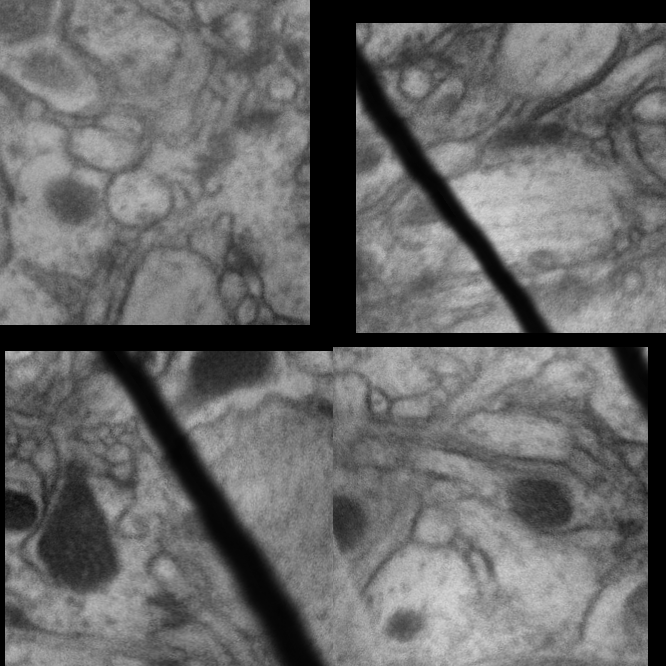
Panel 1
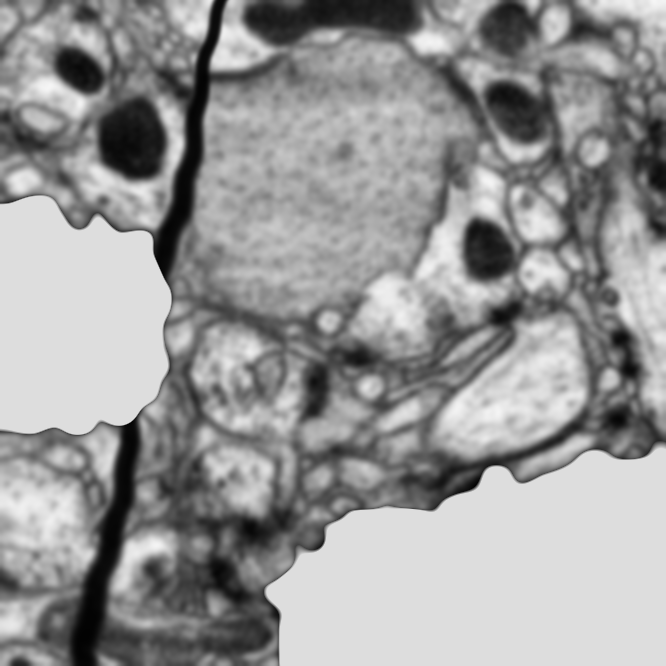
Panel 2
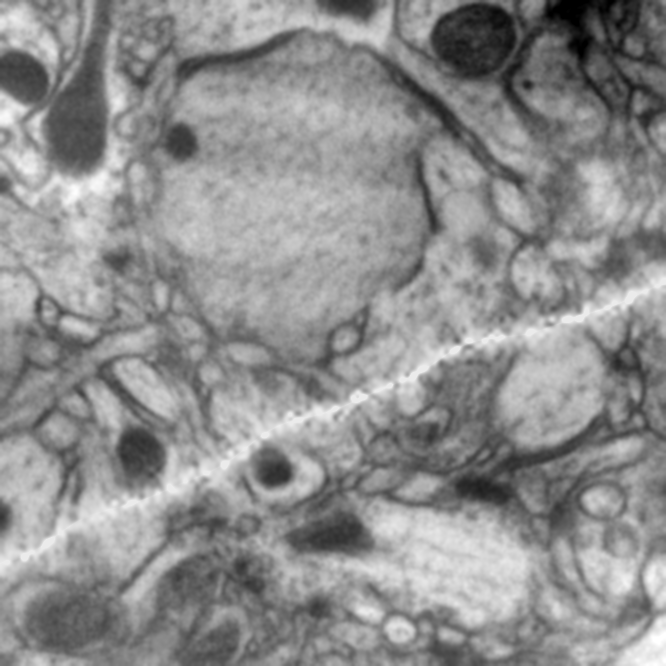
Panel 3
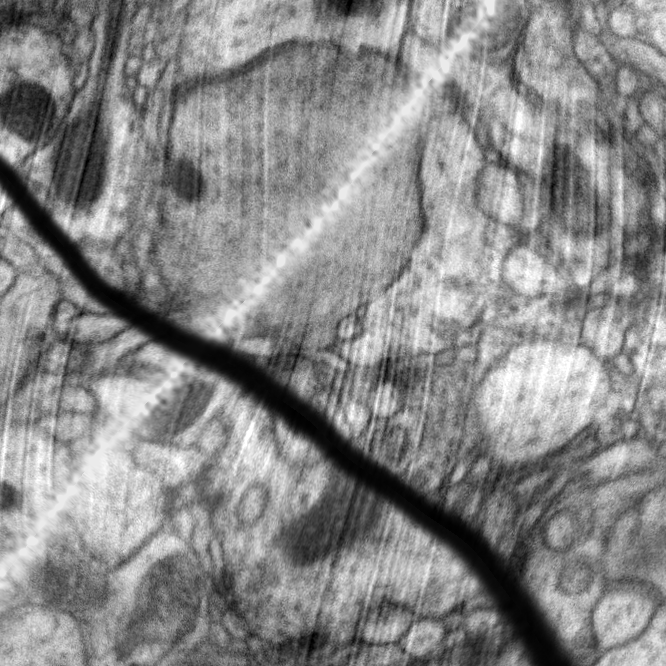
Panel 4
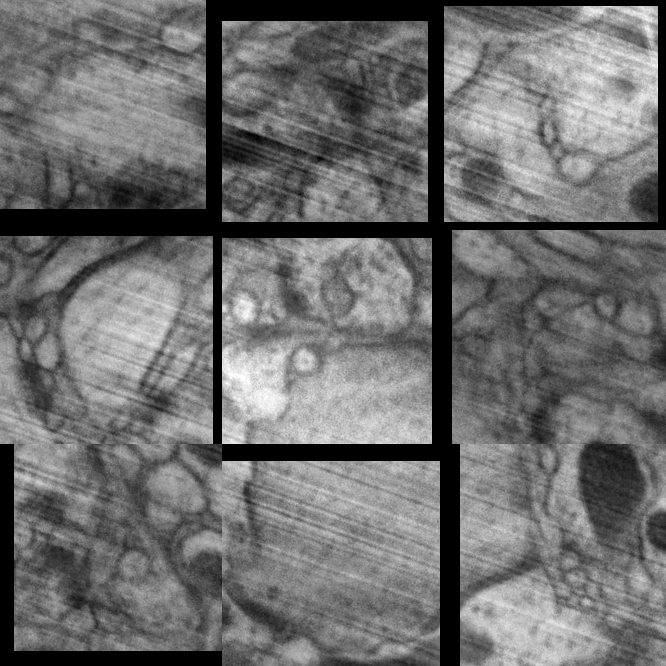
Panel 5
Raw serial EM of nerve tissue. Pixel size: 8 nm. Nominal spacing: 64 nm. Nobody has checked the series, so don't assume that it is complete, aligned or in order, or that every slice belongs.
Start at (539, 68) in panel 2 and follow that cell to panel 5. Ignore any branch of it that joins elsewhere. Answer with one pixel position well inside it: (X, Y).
(135, 645)

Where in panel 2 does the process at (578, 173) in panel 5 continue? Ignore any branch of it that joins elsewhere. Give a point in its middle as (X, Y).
(61, 457)

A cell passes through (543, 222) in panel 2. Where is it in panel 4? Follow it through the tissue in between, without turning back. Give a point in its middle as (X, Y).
(499, 191)

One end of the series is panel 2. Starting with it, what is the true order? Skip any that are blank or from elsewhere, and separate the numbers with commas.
2, 5, 1, 3, 4

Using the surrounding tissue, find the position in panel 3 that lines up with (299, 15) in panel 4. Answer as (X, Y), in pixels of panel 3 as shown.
(306, 6)

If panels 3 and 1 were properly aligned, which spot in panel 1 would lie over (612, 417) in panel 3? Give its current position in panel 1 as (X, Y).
(638, 28)

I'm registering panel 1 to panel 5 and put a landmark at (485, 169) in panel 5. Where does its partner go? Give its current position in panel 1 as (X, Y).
(543, 516)

